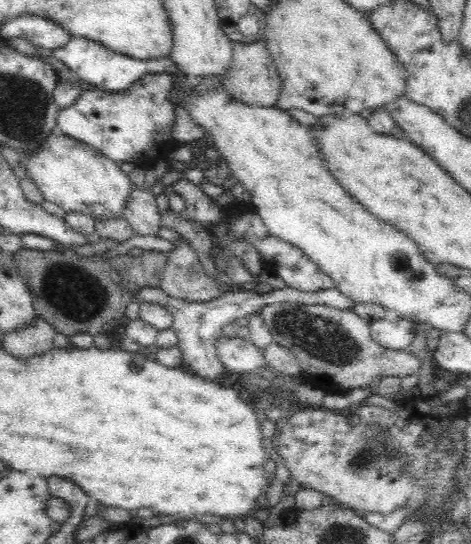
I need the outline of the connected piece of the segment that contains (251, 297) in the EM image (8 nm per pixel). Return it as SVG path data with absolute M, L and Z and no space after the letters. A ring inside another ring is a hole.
M147 287L136 292L135 300L138 302L157 303L166 307L172 313L174 322L171 328L177 334L177 346L181 350L180 367L213 383L219 383L223 379L223 373L225 373L226 367L221 363L219 356L216 354L215 341L222 335L223 327L227 323L231 323L231 321L240 322L240 318L248 317L251 313L259 311L264 305L275 302L321 304L344 310L349 310L353 305L357 304L336 288L323 289L316 292L304 292L289 287L273 289L269 293L257 293L255 290L239 290L237 293L228 292L226 295L207 302L191 302L175 299L167 296L160 287Z

